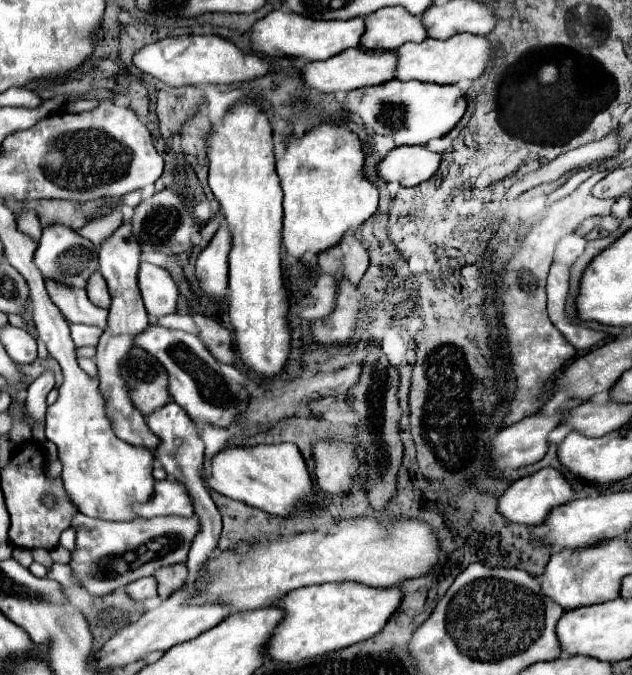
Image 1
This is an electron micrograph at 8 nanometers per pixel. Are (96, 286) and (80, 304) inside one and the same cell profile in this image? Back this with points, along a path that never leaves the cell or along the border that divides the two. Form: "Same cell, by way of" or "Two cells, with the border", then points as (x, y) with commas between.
Two cells, with the border (86, 290), (88, 297), (90, 298), (90, 301), (92, 301), (94, 305), (97, 305), (98, 307), (104, 309), (109, 309)

